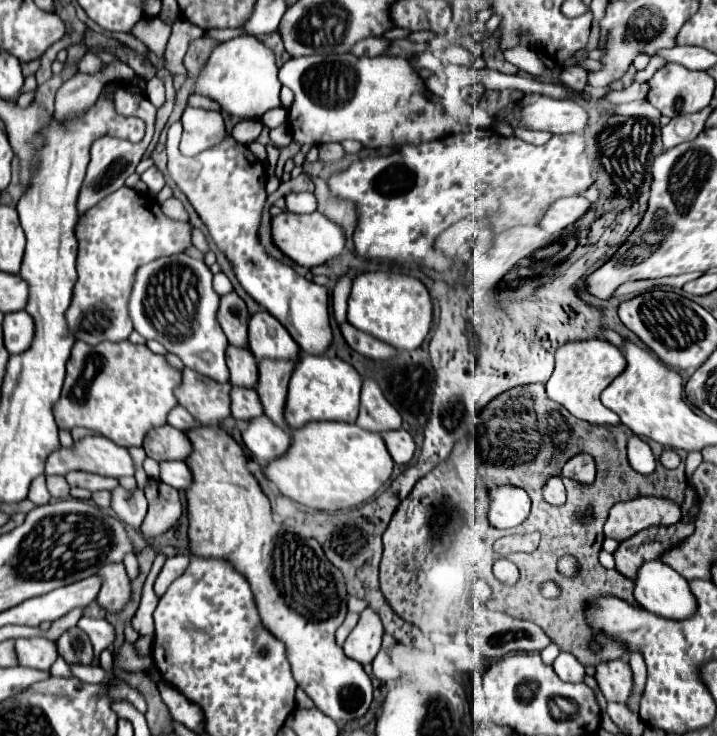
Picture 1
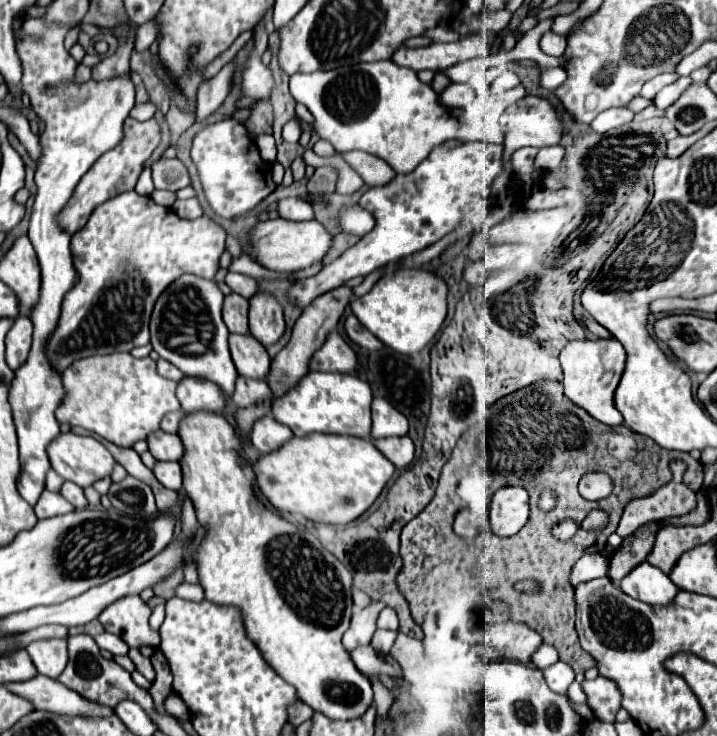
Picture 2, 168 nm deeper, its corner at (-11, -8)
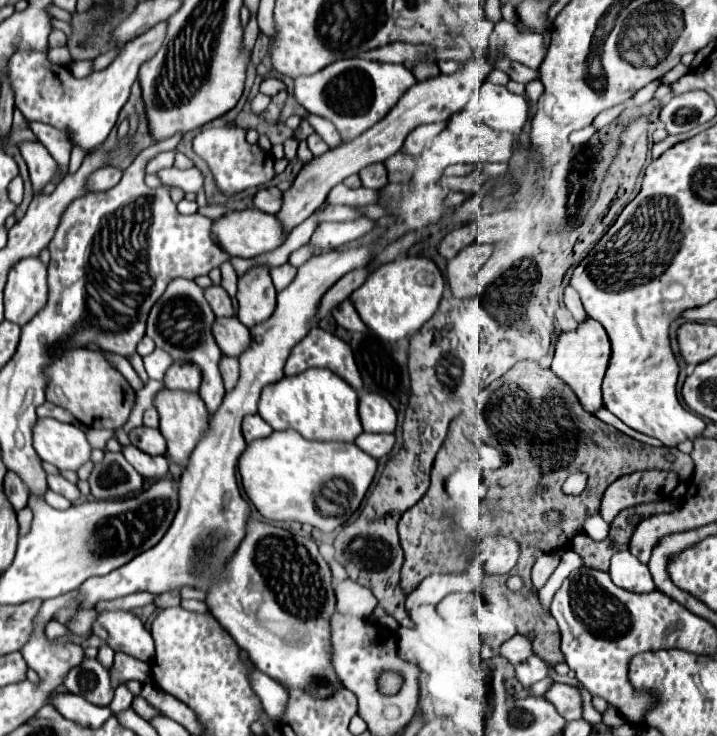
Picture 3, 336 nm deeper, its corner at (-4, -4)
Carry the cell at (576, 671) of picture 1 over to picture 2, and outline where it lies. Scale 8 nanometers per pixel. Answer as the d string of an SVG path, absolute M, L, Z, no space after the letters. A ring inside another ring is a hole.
M557 661L555 665L547 667L545 671L545 679L547 679L547 685L551 687L551 691L555 693L567 693L569 685L575 681L575 671L571 671L571 667L567 667L567 663L563 661Z

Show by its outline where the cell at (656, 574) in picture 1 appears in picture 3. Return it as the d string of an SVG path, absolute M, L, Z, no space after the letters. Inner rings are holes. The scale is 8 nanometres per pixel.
M618 551L610 561L610 577L614 585L620 585L626 591L650 593L654 591L654 581L644 563L640 563L630 551Z

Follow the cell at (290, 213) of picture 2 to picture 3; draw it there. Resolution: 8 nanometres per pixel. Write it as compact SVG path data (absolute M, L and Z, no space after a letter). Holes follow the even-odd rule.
M264 187L264 189L258 189L256 195L252 197L252 203L254 203L256 209L274 215L274 213L278 213L280 203L282 203L280 189L278 189L278 187Z

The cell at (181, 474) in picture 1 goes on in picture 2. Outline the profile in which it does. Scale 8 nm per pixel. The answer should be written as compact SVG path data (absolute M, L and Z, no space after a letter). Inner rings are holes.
M157 463L153 473L167 489L181 491L181 487L183 487L183 473L181 473L181 465L179 463Z

